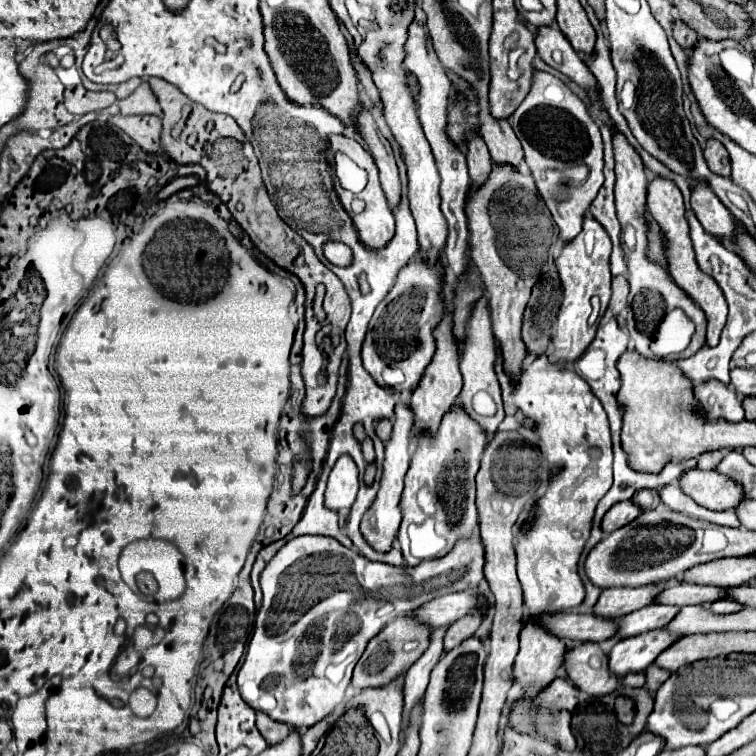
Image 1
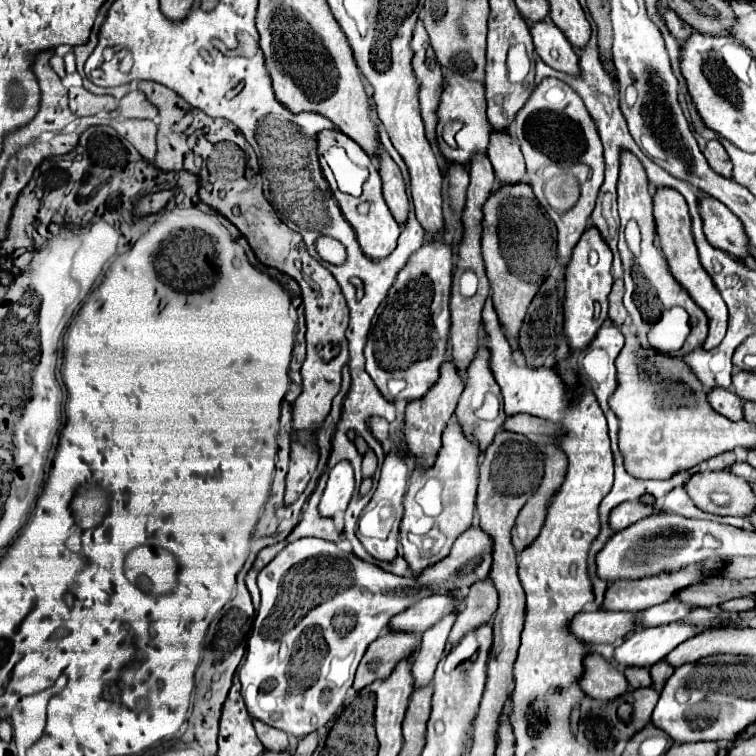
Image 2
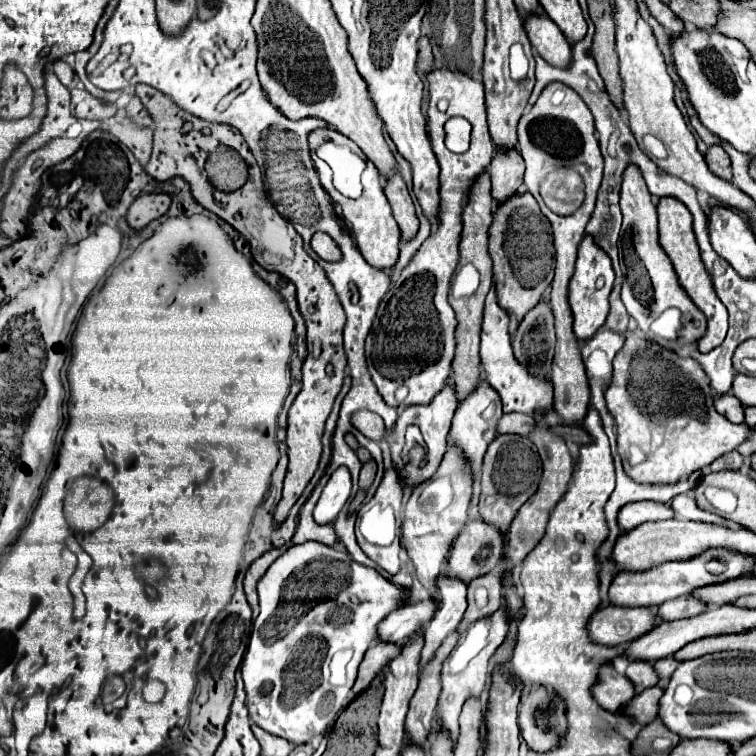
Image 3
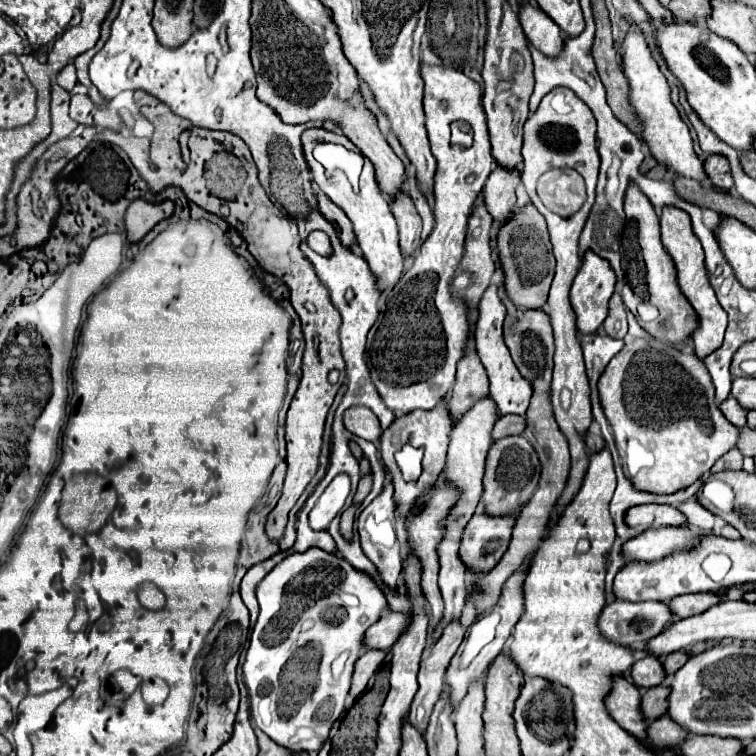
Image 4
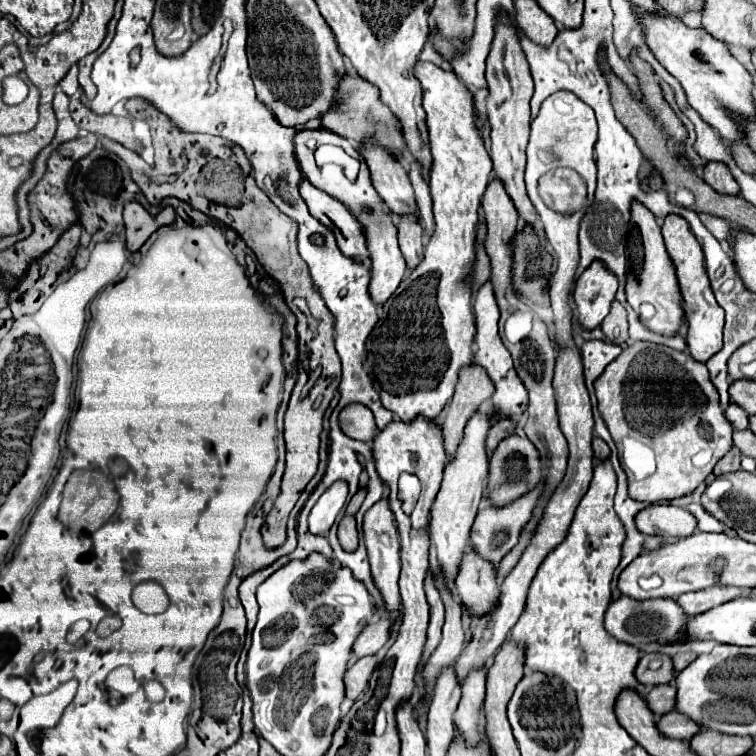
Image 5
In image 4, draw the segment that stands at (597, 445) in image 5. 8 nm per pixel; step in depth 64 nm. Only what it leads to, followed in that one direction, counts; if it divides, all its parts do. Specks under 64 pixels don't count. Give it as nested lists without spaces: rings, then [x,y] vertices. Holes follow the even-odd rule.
[[[592,422],[592,426],[584,434],[584,444],[586,444],[588,452],[598,452],[600,448],[604,448],[604,440],[602,440],[602,434],[600,434],[600,428],[596,422]]]

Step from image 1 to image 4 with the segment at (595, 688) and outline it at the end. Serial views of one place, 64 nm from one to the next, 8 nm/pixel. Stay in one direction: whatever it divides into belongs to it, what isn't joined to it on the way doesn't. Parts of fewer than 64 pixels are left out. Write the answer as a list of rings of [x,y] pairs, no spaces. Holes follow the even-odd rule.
[[[622,676],[612,678],[612,688],[604,698],[610,716],[632,736],[646,742],[646,724],[640,714],[640,692],[638,688]]]

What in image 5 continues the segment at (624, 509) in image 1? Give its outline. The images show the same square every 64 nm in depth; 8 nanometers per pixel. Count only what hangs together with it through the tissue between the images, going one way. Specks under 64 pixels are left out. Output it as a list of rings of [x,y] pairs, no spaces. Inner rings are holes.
[[[650,504],[634,516],[634,524],[642,534],[656,536],[690,536],[696,526],[696,518],[672,504]]]

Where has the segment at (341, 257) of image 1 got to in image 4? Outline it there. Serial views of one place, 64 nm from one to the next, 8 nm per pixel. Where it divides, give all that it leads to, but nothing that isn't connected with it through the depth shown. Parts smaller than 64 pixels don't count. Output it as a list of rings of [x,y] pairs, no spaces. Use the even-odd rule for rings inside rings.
[[[312,232],[308,236],[308,246],[314,252],[322,254],[322,256],[330,256],[332,254],[332,244],[330,244],[330,240],[328,240],[328,236],[324,232]]]

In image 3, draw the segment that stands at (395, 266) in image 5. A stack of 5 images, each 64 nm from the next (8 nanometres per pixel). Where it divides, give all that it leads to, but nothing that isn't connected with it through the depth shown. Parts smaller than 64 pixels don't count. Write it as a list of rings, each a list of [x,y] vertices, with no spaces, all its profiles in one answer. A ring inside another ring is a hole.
[[[332,128],[314,130],[314,132],[310,132],[308,138],[310,138],[312,160],[314,160],[316,172],[318,172],[318,176],[320,176],[320,182],[324,184],[324,190],[330,194],[330,198],[340,206],[344,220],[346,220],[348,226],[352,228],[352,236],[354,236],[354,240],[356,240],[356,244],[358,244],[358,250],[362,252],[362,256],[366,258],[366,262],[372,264],[374,268],[388,268],[388,266],[392,268],[394,262],[396,262],[396,256],[398,256],[398,246],[400,246],[400,228],[398,228],[398,224],[396,224],[396,220],[394,220],[394,216],[392,216],[392,212],[390,212],[390,204],[388,204],[384,192],[382,192],[378,168],[376,168],[370,160],[367,160],[360,148],[352,142],[350,138],[346,138],[344,134],[332,130]],[[324,142],[334,142],[334,144],[340,144],[340,146],[348,146],[366,161],[366,172],[362,174],[364,192],[362,192],[362,196],[360,196],[358,200],[346,198],[346,196],[342,196],[342,194],[336,190],[336,186],[334,186],[334,182],[332,182],[332,170],[330,170],[330,166],[316,156],[316,148],[322,146]]]

